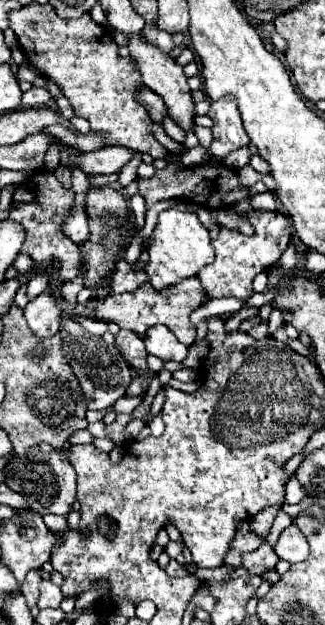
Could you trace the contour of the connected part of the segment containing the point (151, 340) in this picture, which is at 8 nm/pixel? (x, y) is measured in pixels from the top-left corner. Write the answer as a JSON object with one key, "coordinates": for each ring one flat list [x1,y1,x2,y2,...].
{"coordinates":[[158,324,146,332,146,350,148,350,148,354,152,354,164,362,168,362,168,360,182,362,186,358,188,346,182,344,166,326]]}

